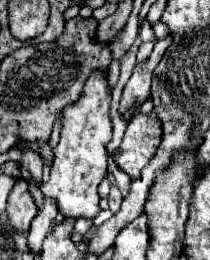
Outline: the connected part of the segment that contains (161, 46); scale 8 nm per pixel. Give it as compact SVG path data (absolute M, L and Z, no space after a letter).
M171 36L163 38L163 40L157 40L151 56L143 62L139 62L133 70L133 76L129 78L129 82L125 84L125 90L123 90L123 98L121 98L121 106L119 106L119 112L127 118L127 110L137 102L137 104L143 104L147 98L149 98L149 88L151 88L151 78L153 78L153 70L155 66L159 64L159 60L163 58L165 50L169 48L171 44Z

